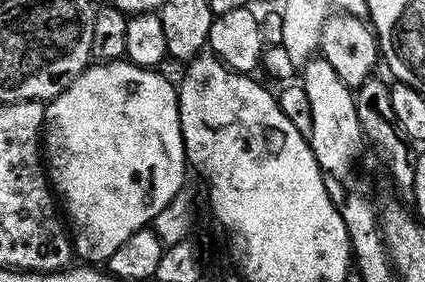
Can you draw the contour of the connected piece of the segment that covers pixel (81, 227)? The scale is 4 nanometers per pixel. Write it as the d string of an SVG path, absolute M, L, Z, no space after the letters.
M118 59L112 62L104 62L104 63L95 63L88 66L84 73L81 73L80 76L73 81L60 96L56 98L51 98L49 102L45 103L46 107L46 120L44 129L40 135L41 141L44 143L44 166L48 171L48 181L52 187L53 193L55 195L60 196L62 194L62 198L66 201L66 210L64 206L64 214L68 219L68 230L72 235L72 245L74 247L75 255L83 263L86 264L102 264L105 263L106 259L112 256L112 252L116 252L116 248L120 248L120 244L124 244L124 240L128 240L128 236L132 236L132 232L136 232L137 230L147 229L153 223L155 216L160 213L161 209L164 208L172 199L177 195L178 190L183 189L184 183L182 182L186 178L186 170L188 171L188 163L186 161L186 149L184 148L184 140L182 139L182 129L180 128L180 112L178 111L178 91L176 89L175 83L172 81L169 82L168 79L165 78L164 75L158 74L157 69L147 68L145 66L138 66L129 60L121 60Z

